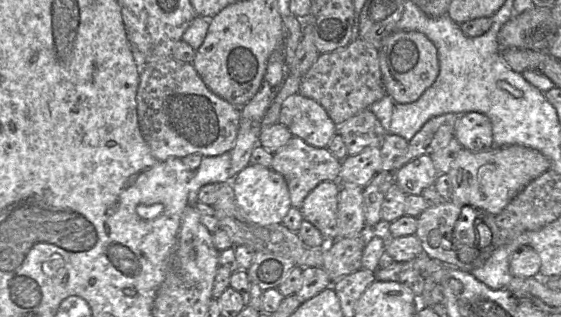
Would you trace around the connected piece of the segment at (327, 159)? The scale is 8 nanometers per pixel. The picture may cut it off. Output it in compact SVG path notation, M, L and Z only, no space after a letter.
M294 137L273 154L271 168L281 174L288 186L291 206L301 208L306 196L321 182L338 181L342 161L338 160L328 148L316 148L299 137Z

